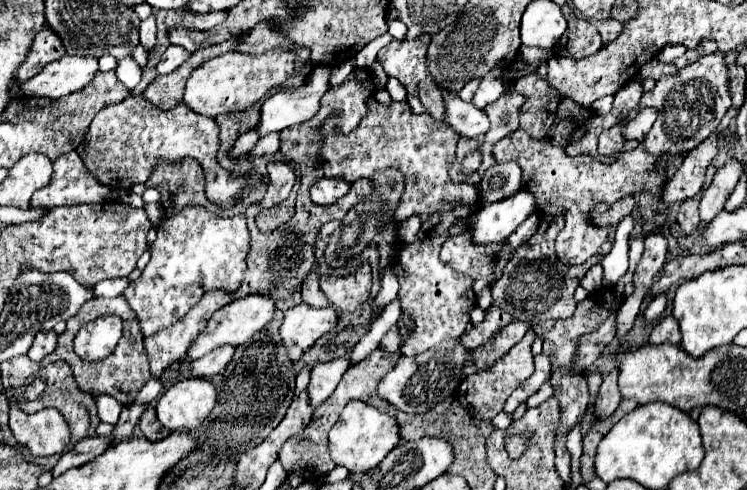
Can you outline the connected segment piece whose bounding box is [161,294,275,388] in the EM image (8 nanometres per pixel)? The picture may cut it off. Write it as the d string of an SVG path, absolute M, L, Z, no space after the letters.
M253 294L253 296L247 296L247 298L241 298L241 300L237 300L237 302L227 304L227 312L219 312L219 314L215 312L215 314L211 316L211 320L207 322L205 330L197 336L197 340L191 342L191 346L189 346L185 358L181 358L181 362L173 362L171 366L167 366L167 368L163 370L163 374L161 374L163 388L169 388L167 384L175 382L175 380L181 376L185 364L189 364L189 362L193 362L193 360L197 360L197 358L209 354L211 350L215 350L215 348L219 348L219 346L227 346L227 344L229 344L229 346L239 346L239 344L243 344L243 342L245 342L247 338L251 338L255 332L259 332L259 330L265 328L265 324L273 318L273 312L275 312L275 302L273 302L271 298L265 298L265 296L259 296L259 294Z

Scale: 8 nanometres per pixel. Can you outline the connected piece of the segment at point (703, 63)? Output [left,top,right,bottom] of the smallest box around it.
[637,52,731,156]

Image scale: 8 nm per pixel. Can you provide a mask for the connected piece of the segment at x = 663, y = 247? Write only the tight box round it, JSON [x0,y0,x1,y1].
[633,232,667,296]

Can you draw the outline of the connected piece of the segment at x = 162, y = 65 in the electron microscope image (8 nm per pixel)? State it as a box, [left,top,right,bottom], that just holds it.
[157,46,189,74]

